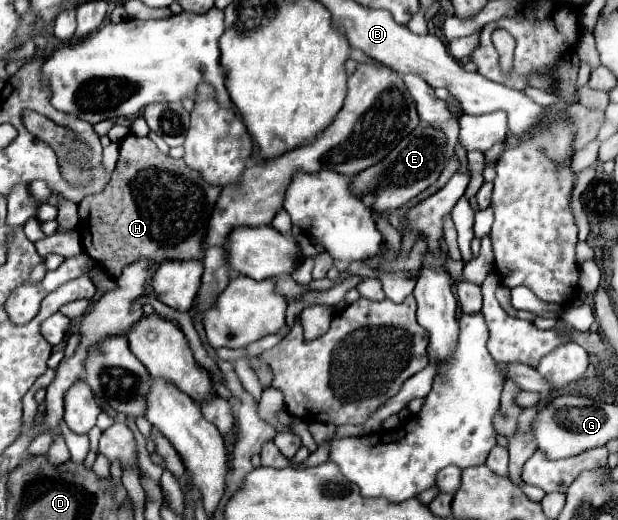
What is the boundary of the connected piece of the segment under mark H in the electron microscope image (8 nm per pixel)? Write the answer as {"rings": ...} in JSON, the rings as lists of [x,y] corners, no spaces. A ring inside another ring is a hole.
{"rings":[[[126,135],[120,141],[120,159],[118,165],[100,193],[86,195],[78,203],[78,227],[76,231],[82,237],[84,251],[98,261],[110,277],[118,277],[126,265],[140,259],[152,259],[162,263],[166,259],[186,261],[186,259],[204,259],[204,235],[210,213],[220,195],[220,187],[206,185],[194,169],[190,169],[182,159],[172,159],[158,151],[158,147],[148,137]]]}

